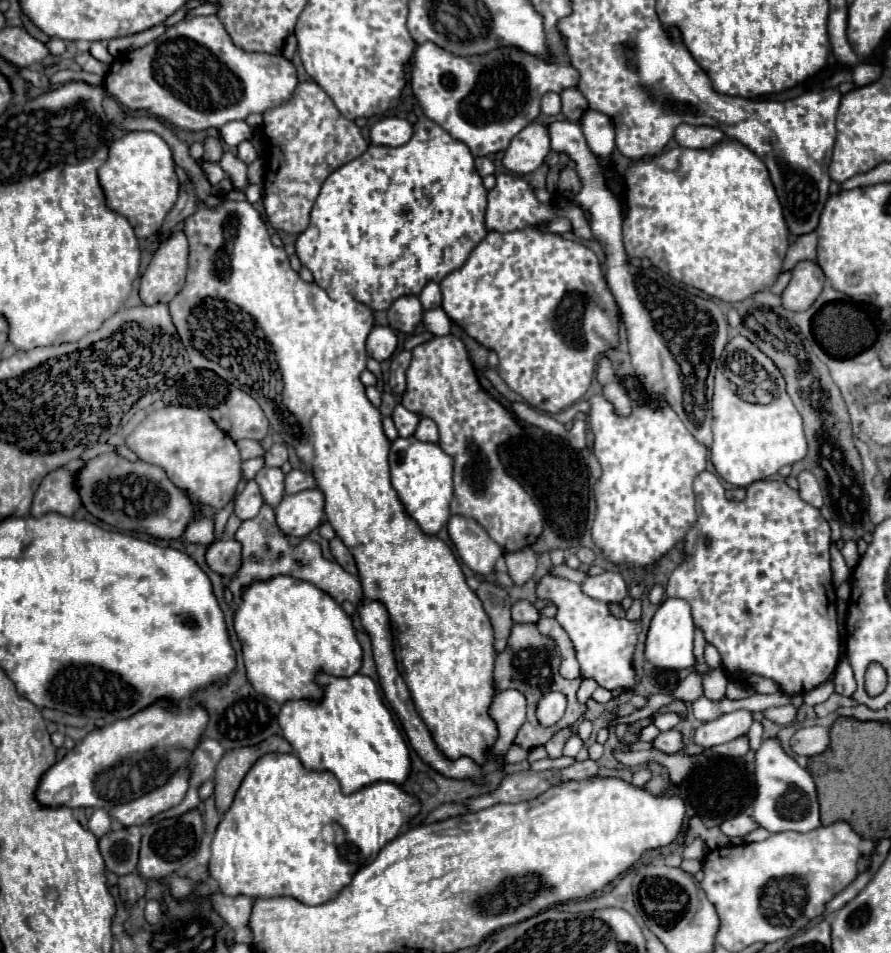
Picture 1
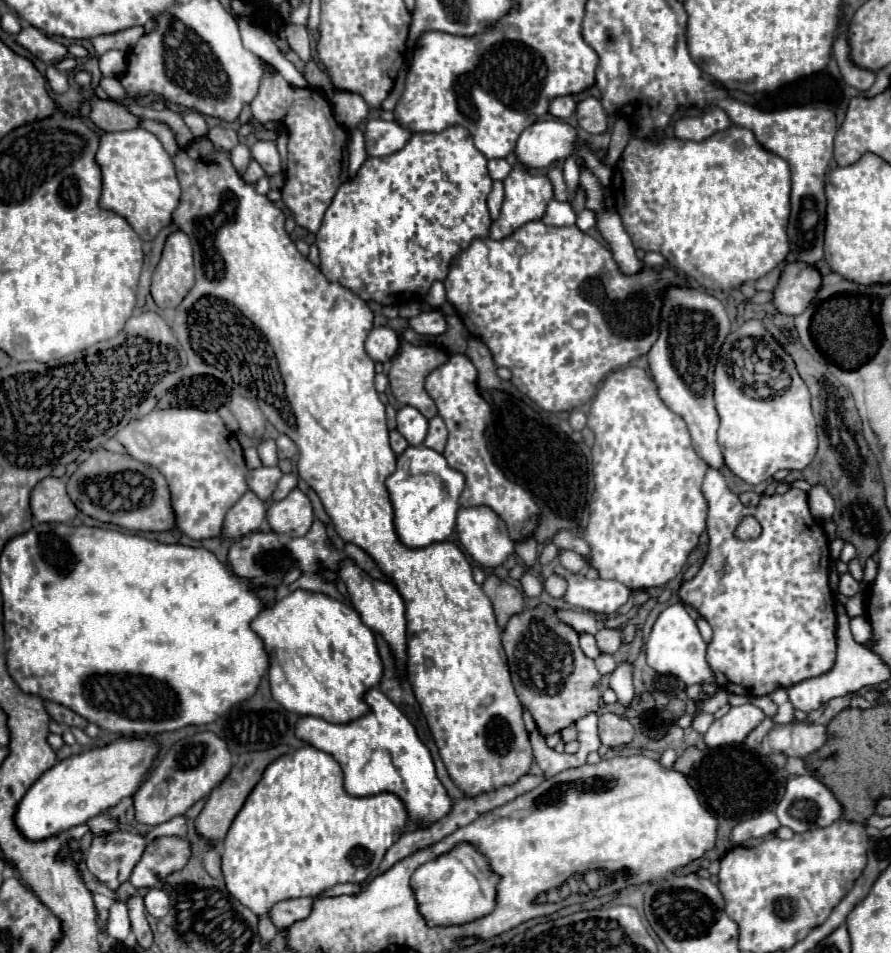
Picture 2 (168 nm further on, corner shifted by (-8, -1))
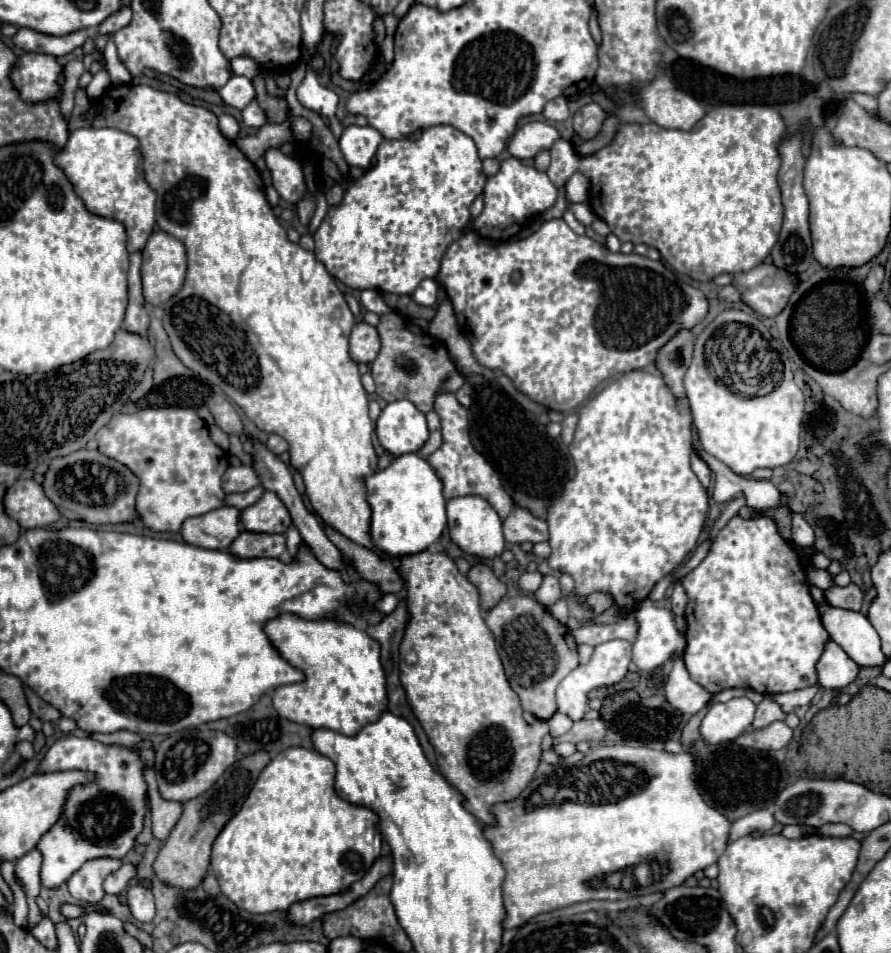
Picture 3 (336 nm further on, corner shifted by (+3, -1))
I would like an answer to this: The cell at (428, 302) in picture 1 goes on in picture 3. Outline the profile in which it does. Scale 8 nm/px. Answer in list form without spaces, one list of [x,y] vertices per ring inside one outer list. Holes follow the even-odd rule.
[[[423,279],[419,283],[419,287],[415,289],[413,293],[413,299],[419,303],[419,305],[435,305],[437,301],[437,283],[435,279]]]

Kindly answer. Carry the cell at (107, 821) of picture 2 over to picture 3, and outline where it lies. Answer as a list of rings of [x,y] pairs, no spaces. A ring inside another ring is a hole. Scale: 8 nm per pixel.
[[[67,735],[67,737],[57,739],[47,749],[45,757],[39,763],[39,773],[57,773],[57,771],[81,769],[81,771],[93,773],[95,777],[89,783],[75,785],[69,791],[57,823],[35,845],[35,849],[43,855],[43,863],[41,863],[41,871],[39,871],[41,887],[57,889],[59,885],[67,883],[67,879],[83,863],[87,863],[91,859],[101,859],[101,857],[123,859],[133,849],[135,839],[143,831],[143,821],[145,821],[145,815],[149,811],[149,807],[147,807],[147,783],[145,783],[145,777],[143,777],[143,769],[153,767],[153,765],[155,765],[155,749],[153,749],[153,743],[149,739],[143,739],[133,749],[129,749],[129,747],[123,747],[123,745],[103,745],[103,743],[99,743],[91,737]]]

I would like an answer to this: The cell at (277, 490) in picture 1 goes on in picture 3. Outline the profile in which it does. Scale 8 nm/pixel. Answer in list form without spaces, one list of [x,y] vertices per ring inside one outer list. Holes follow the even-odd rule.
[[[237,465],[229,467],[223,475],[223,491],[225,493],[243,493],[259,485],[259,477],[255,471],[251,471],[249,465]]]

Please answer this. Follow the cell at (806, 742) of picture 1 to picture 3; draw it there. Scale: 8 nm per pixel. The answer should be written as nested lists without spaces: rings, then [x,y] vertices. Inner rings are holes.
[[[775,721],[763,729],[753,729],[739,735],[735,743],[751,749],[783,749],[791,741],[791,737],[793,731],[783,721]]]

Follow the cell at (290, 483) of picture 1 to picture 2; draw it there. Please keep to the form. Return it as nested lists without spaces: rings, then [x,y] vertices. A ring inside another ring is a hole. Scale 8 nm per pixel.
[[[292,473],[284,475],[284,477],[280,479],[276,491],[274,491],[274,501],[282,501],[282,499],[284,499],[292,489],[296,489],[296,487],[298,487],[298,477],[292,475]]]

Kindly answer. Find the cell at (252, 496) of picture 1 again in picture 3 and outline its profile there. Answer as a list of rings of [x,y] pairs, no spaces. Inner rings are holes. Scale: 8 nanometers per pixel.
[[[217,507],[207,515],[185,519],[181,525],[181,535],[191,545],[225,551],[239,535],[239,529],[239,509]]]

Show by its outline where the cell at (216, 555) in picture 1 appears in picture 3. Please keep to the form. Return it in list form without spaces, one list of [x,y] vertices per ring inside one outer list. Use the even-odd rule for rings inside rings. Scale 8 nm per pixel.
[[[241,531],[239,537],[231,543],[229,551],[241,559],[249,557],[281,557],[285,553],[285,535],[267,535]]]

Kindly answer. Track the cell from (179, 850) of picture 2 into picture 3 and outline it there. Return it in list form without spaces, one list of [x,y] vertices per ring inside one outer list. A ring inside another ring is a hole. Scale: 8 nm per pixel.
[[[123,863],[115,873],[107,875],[107,879],[103,881],[103,891],[113,893],[113,895],[121,893],[133,875],[135,875],[135,867],[129,863]]]

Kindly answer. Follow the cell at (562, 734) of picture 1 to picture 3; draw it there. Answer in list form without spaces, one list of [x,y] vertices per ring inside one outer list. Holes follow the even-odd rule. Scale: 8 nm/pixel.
[[[555,713],[553,717],[547,719],[547,725],[549,725],[551,737],[559,737],[559,735],[563,735],[563,733],[567,733],[571,729],[573,721],[567,715],[563,715],[563,713]]]

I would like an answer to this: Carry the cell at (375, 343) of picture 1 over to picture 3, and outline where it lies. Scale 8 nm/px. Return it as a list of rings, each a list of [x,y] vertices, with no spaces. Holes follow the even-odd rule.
[[[359,321],[349,335],[349,355],[355,363],[371,363],[379,353],[379,333],[373,325]]]

